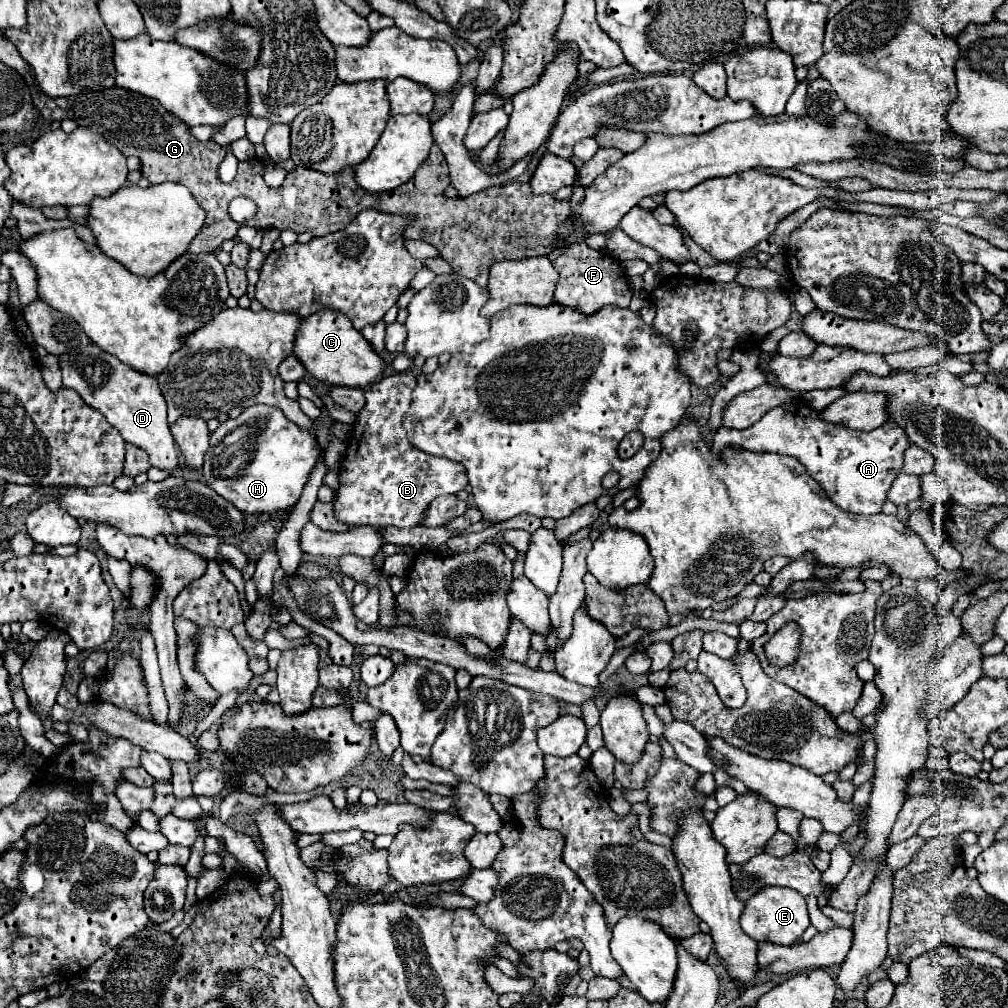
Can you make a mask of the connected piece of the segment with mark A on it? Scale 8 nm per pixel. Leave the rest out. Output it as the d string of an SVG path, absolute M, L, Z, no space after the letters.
M799 401L767 411L767 415L747 429L719 427L713 437L713 453L721 455L729 445L747 447L757 453L791 455L805 465L837 507L849 513L871 515L879 513L881 505L887 501L887 491L893 479L901 473L903 451L909 447L909 439L899 427L895 427L895 423L883 423L867 433L827 427L827 423L819 419L819 411Z

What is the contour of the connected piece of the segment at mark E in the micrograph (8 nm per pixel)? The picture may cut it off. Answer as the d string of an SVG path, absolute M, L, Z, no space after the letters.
M763 887L745 903L741 915L741 927L755 941L793 945L795 941L801 939L803 931L809 927L805 897L787 887Z

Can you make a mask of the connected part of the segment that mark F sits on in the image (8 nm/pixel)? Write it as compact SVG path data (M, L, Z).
M573 243L567 247L555 261L555 269L559 273L559 283L555 289L555 301L565 307L573 307L585 315L599 311L599 307L615 303L619 307L629 307L631 289L627 283L627 275L617 259L611 259L607 251L595 251L585 243Z

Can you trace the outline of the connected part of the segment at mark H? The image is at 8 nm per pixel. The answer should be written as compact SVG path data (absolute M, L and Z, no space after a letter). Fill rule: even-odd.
M255 405L211 433L203 477L211 489L243 513L275 513L299 501L319 459L321 447L315 433L289 421L277 407Z

